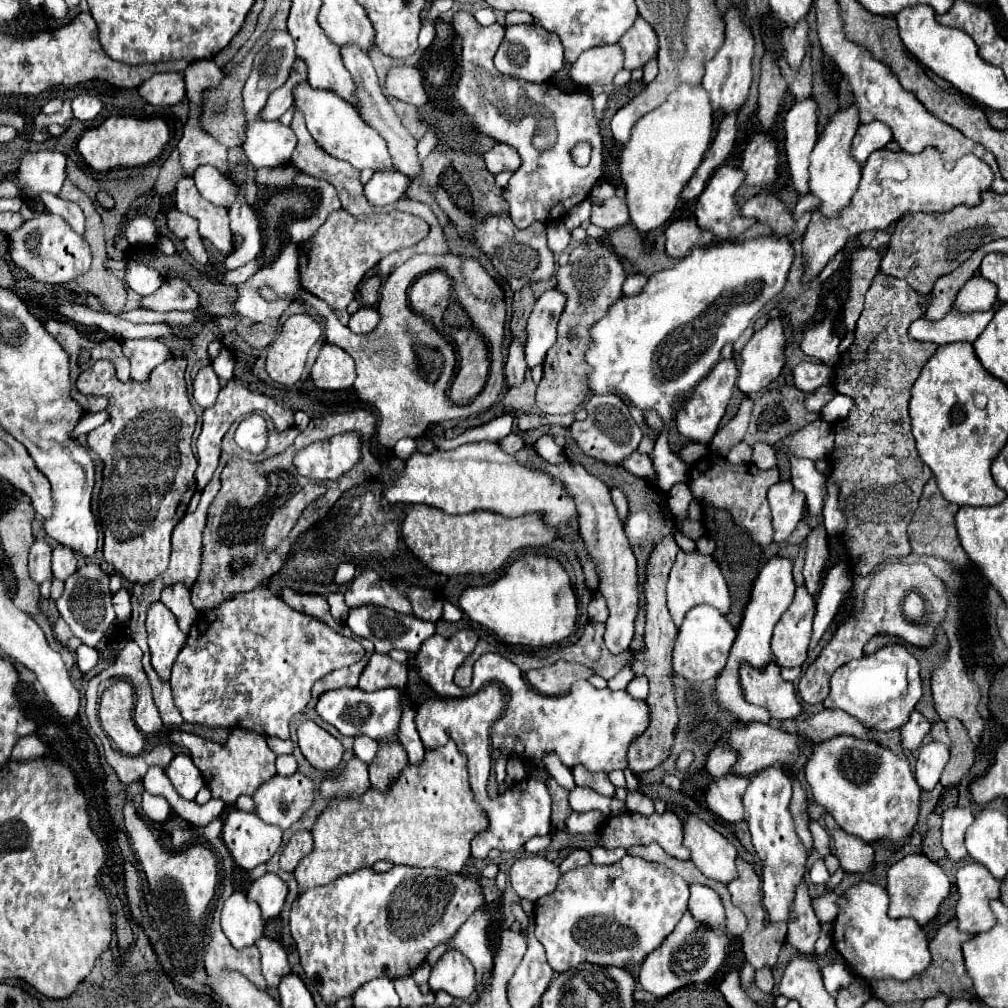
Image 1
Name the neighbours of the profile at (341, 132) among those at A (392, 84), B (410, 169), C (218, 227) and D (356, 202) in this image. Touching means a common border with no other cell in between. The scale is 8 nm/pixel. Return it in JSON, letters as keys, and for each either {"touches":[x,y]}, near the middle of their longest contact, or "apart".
{"A":"apart","B":{"touches":[378,133]},"C":"apart","D":{"touches":[322,146]}}

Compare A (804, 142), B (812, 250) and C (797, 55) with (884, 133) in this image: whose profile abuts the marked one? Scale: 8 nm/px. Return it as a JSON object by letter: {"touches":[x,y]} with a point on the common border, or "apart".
{"A":"apart","B":{"touches":[871,153]},"C":"apart"}

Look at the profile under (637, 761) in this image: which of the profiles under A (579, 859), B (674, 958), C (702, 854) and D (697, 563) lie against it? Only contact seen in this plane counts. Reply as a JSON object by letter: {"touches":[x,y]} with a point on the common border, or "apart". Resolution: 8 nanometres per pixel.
{"A":"apart","B":"apart","C":"apart","D":{"touches":[666,592]}}

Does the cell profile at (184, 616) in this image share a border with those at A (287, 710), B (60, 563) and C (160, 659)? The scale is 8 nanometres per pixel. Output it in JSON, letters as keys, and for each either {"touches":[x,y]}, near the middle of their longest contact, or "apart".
{"A":{"touches":[193,623]},"B":"apart","C":{"touches":[173,616]}}

